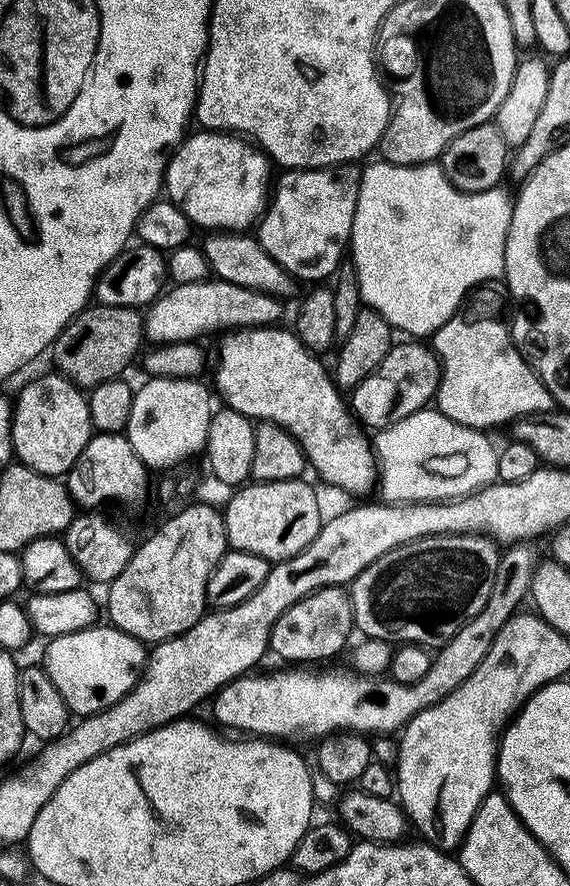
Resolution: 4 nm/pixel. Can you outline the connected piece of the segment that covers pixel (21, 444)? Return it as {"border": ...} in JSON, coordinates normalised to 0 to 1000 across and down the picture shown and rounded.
{"border":[[[89,422],[91,424],[77,424],[72,429],[63,429],[58,433],[49,433],[35,442],[35,448],[26,448],[25,451],[25,464],[21,466],[21,509],[26,518],[33,523],[42,524],[53,530],[60,530],[67,535],[75,537],[96,537],[100,540],[118,538],[119,534],[125,533],[126,527],[137,521],[137,517],[144,517],[144,508],[151,508],[151,503],[161,498],[165,491],[165,484],[161,481],[161,473],[158,472],[158,458],[154,457],[154,447],[149,446],[142,439],[135,438],[133,435],[125,433],[114,424],[104,422]]]}

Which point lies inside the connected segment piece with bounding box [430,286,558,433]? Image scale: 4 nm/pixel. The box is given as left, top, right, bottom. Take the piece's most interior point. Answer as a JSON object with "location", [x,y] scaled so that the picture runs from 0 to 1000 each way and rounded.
{"location":[851,431]}

